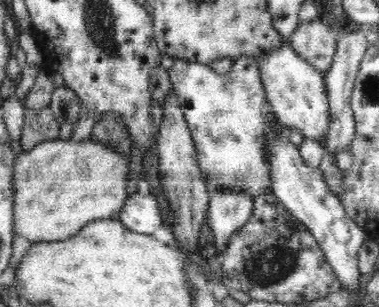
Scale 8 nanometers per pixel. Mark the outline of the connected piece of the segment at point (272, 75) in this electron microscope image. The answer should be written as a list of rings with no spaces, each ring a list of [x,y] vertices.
[[[288,44],[273,50],[268,58],[262,58],[257,63],[258,71],[262,74],[262,83],[265,84],[266,98],[273,107],[277,122],[287,131],[297,128],[311,141],[319,143],[326,141],[330,109],[326,96],[325,74],[314,68],[312,63],[301,58]]]

